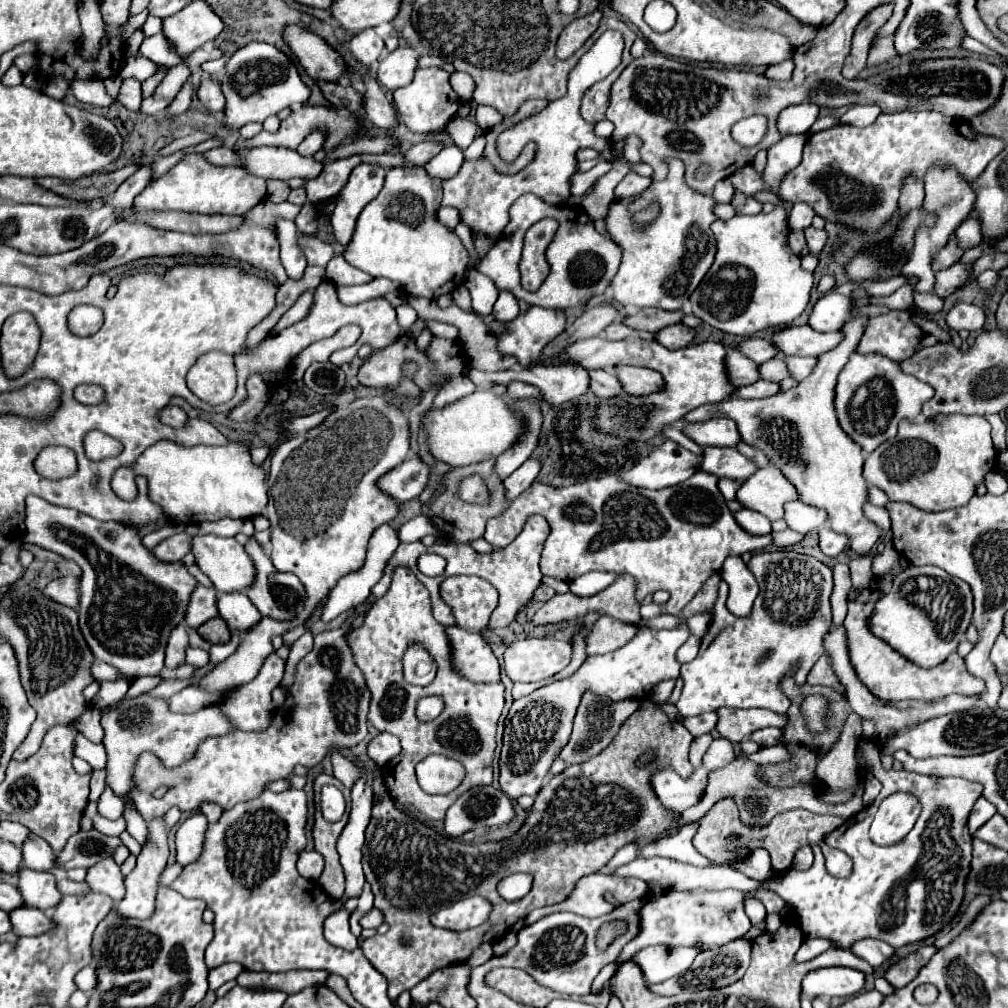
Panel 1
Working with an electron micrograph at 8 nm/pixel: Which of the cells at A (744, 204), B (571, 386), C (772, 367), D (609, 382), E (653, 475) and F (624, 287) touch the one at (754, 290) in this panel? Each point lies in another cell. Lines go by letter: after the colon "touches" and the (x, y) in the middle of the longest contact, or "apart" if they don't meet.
A: touches (748, 214)
B: apart
C: apart
D: apart
E: apart
F: touches (711, 264)

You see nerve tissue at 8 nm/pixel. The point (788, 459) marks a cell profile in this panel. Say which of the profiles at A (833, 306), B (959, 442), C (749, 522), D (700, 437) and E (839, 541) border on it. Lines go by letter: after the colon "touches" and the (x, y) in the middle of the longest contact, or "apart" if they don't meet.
A: touches (849, 316)
B: touches (862, 471)
C: apart
D: touches (718, 417)
E: touches (841, 533)

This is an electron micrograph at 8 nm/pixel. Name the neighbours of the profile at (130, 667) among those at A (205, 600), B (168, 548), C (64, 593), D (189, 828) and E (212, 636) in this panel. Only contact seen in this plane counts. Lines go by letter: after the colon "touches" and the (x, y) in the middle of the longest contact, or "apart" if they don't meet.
A: touches (188, 604)
B: touches (163, 561)
C: touches (78, 593)
D: apart
E: apart

